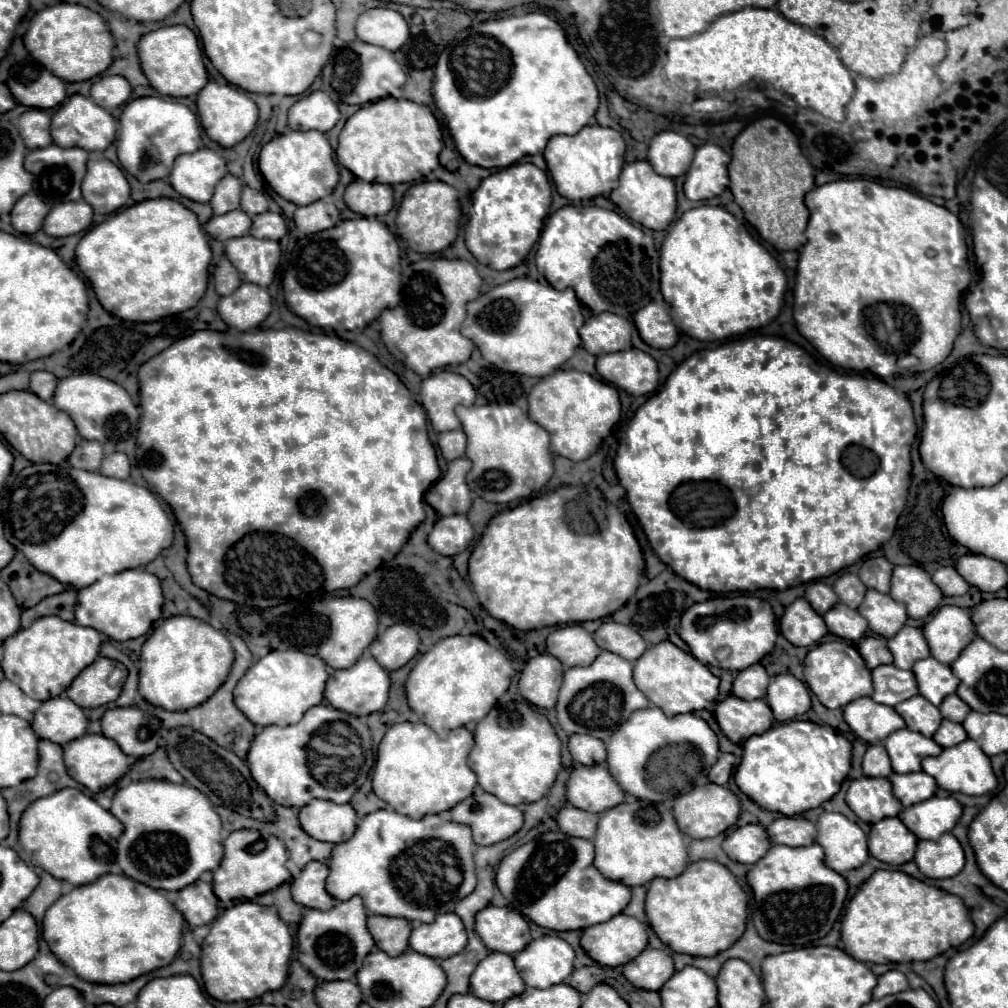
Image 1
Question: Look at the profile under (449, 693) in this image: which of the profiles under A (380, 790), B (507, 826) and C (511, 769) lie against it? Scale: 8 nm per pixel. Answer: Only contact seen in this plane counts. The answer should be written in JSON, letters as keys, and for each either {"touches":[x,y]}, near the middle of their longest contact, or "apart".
{"A":{"touches":[436,731]},"B":"apart","C":{"touches":[487,714]}}

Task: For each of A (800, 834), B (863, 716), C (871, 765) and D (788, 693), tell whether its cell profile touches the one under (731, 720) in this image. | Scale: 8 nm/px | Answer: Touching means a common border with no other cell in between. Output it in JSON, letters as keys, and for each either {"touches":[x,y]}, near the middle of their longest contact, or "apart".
{"A":"apart","B":"apart","C":"apart","D":{"touches":[770,708]}}

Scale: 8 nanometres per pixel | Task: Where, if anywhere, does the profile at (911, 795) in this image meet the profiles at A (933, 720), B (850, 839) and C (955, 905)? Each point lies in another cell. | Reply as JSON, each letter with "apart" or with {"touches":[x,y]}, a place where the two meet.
{"A":"apart","B":"apart","C":"apart"}

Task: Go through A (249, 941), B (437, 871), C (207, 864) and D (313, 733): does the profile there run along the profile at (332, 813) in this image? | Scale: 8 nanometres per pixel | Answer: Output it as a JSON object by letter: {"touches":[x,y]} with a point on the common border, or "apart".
{"A":"apart","B":{"touches":[351,836]},"C":"apart","D":{"touches":[325,799]}}

